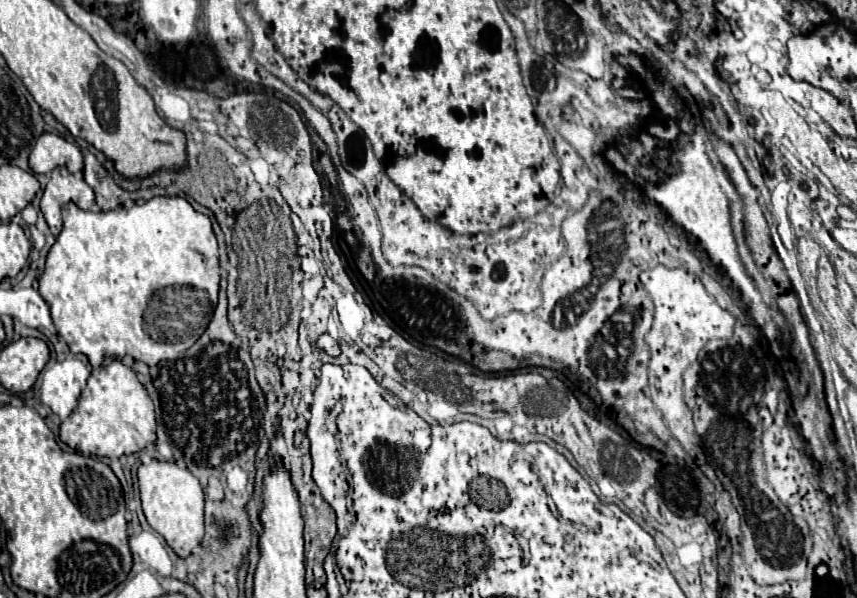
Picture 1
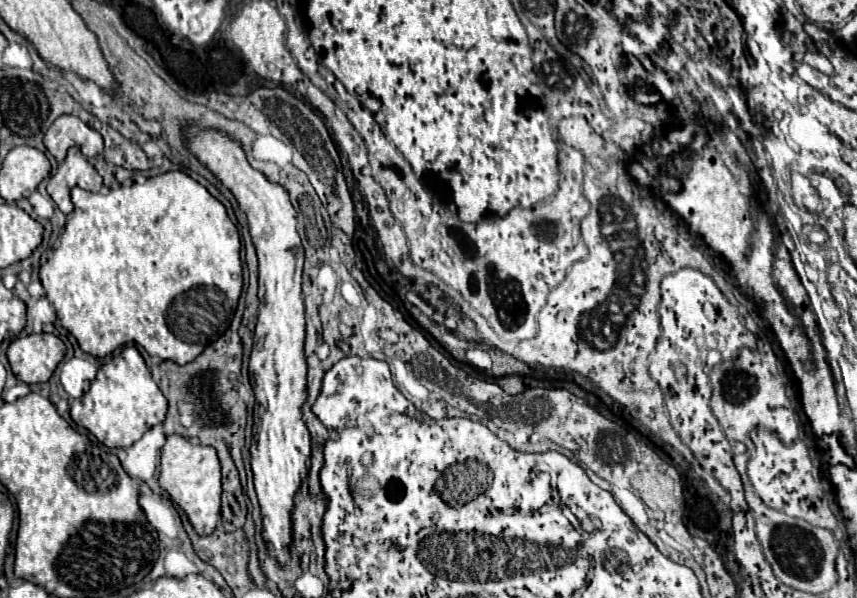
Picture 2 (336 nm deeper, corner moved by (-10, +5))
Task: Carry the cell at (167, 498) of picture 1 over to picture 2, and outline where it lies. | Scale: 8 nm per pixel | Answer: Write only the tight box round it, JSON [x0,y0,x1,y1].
[159,434,221,536]

